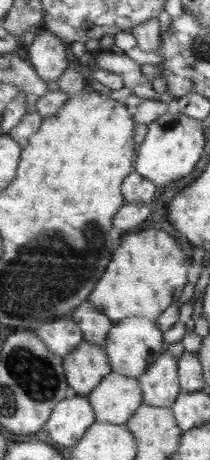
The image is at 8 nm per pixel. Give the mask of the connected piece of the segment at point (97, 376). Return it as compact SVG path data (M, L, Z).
M84 341L64 358L71 393L89 396L112 373L107 351L100 344Z

